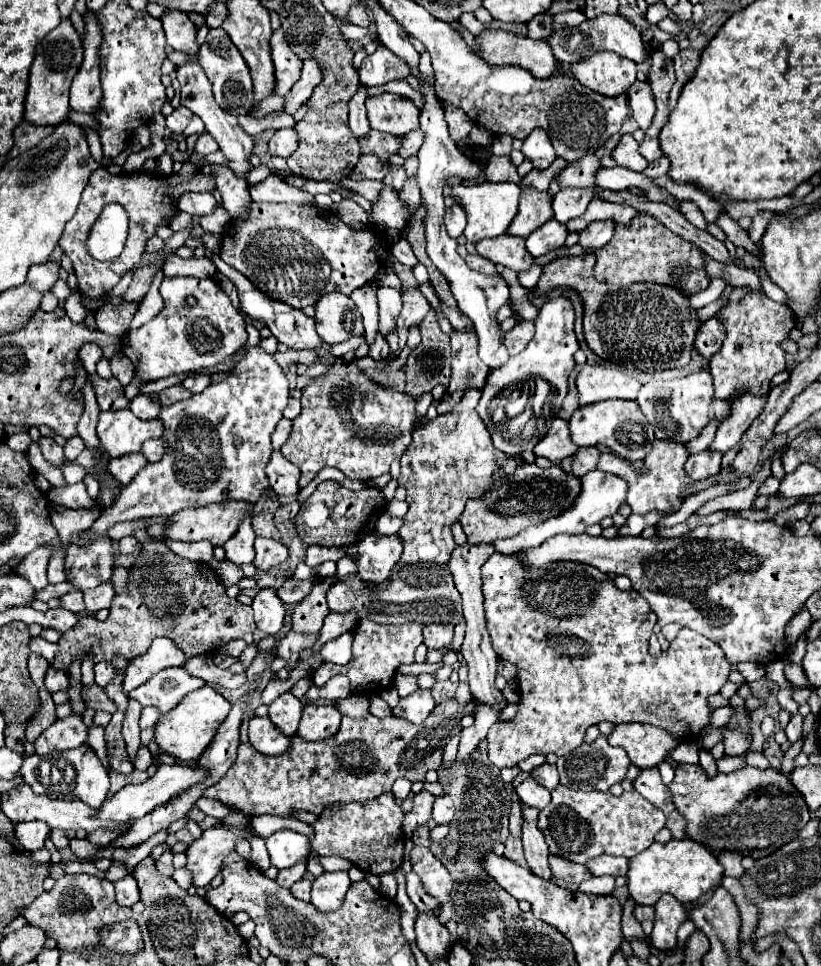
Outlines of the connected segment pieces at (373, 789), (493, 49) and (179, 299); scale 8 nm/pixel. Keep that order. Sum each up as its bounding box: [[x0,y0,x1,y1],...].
[[202,698,462,818],[474,28,558,78],[122,278,248,382]]

